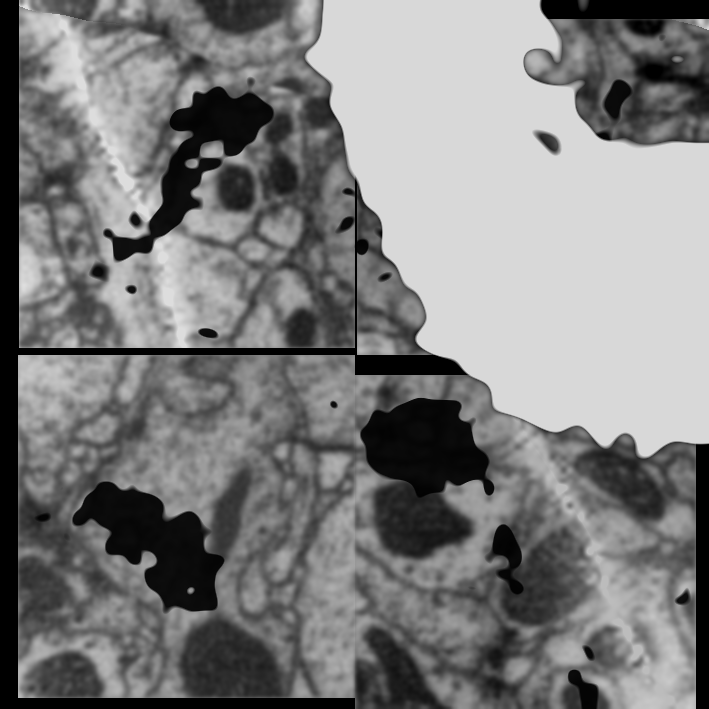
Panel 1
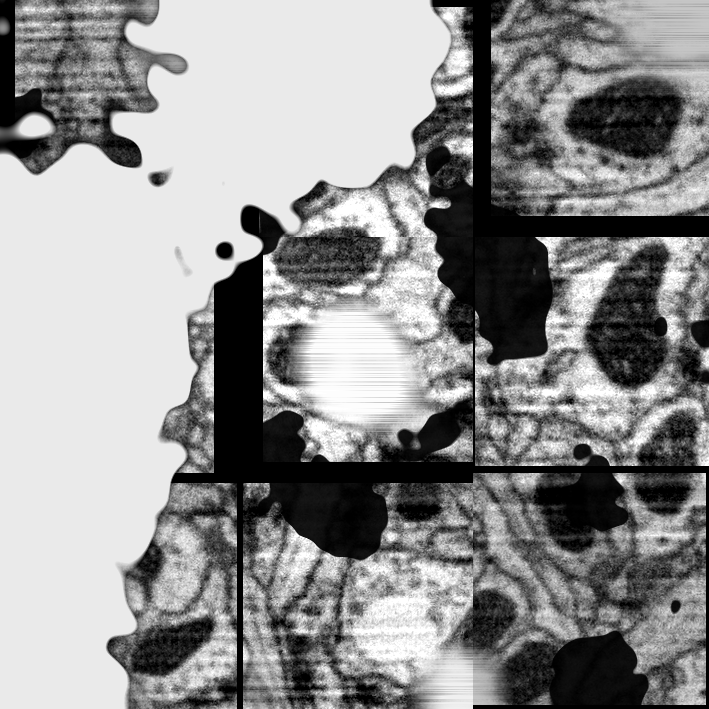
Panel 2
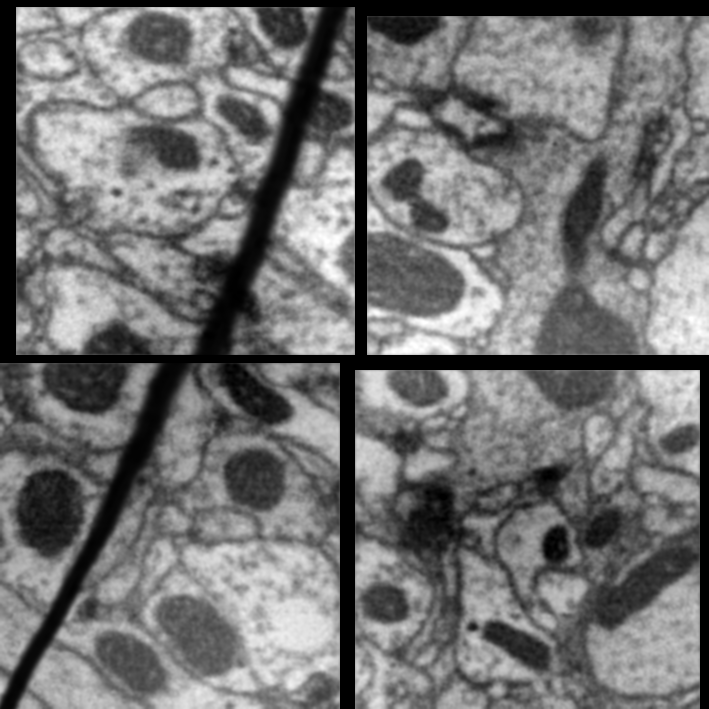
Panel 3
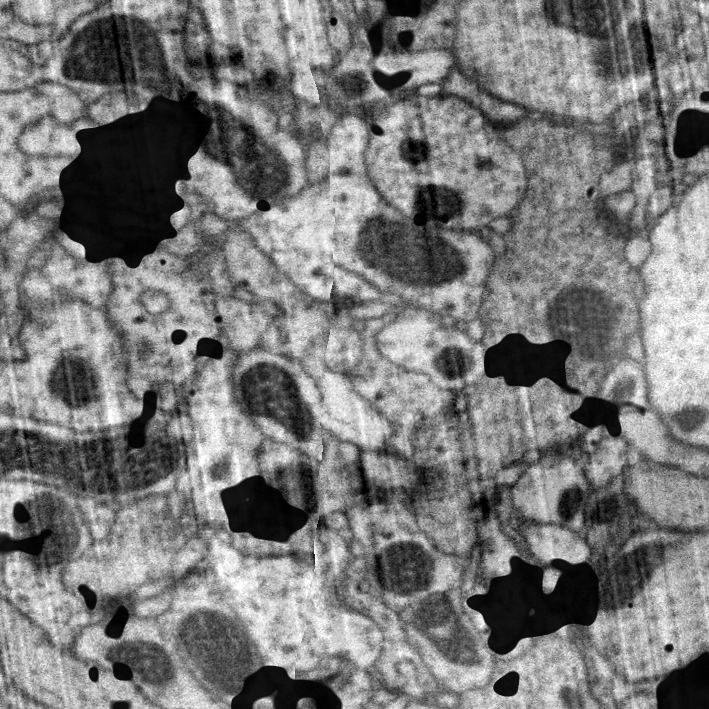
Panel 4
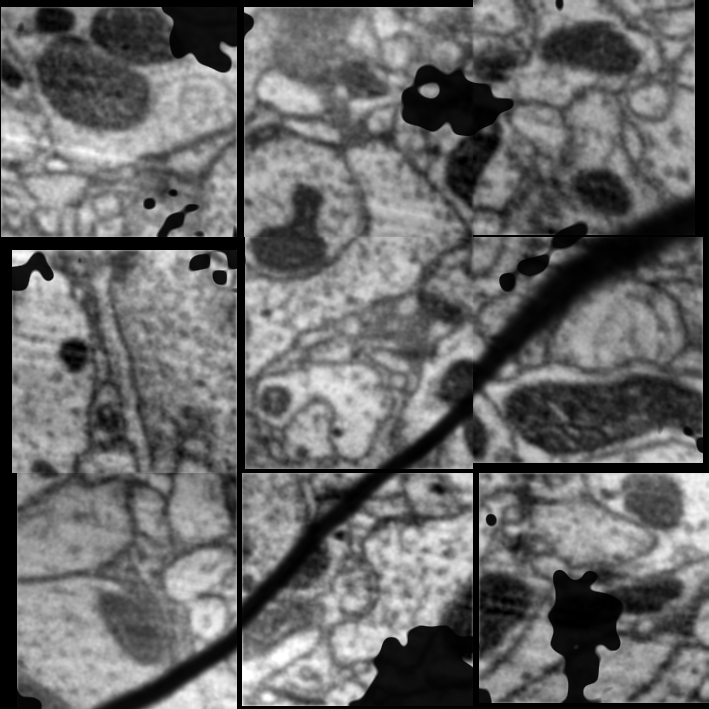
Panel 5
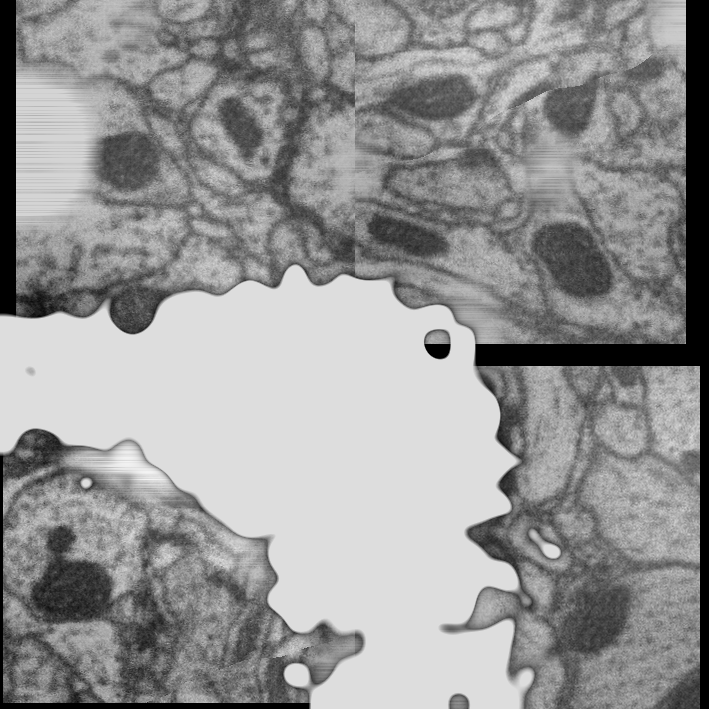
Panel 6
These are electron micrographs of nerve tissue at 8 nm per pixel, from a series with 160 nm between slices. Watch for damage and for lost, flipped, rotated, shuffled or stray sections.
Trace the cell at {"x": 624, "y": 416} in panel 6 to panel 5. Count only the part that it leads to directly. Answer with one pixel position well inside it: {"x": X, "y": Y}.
{"x": 107, "y": 467}

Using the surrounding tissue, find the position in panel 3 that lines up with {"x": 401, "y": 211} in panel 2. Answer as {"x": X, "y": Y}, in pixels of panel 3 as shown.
{"x": 315, "y": 198}

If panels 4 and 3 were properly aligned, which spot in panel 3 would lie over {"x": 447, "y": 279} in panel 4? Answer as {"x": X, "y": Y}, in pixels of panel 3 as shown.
{"x": 443, "y": 306}

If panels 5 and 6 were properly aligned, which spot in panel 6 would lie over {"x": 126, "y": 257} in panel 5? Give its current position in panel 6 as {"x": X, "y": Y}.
{"x": 231, "y": 587}

